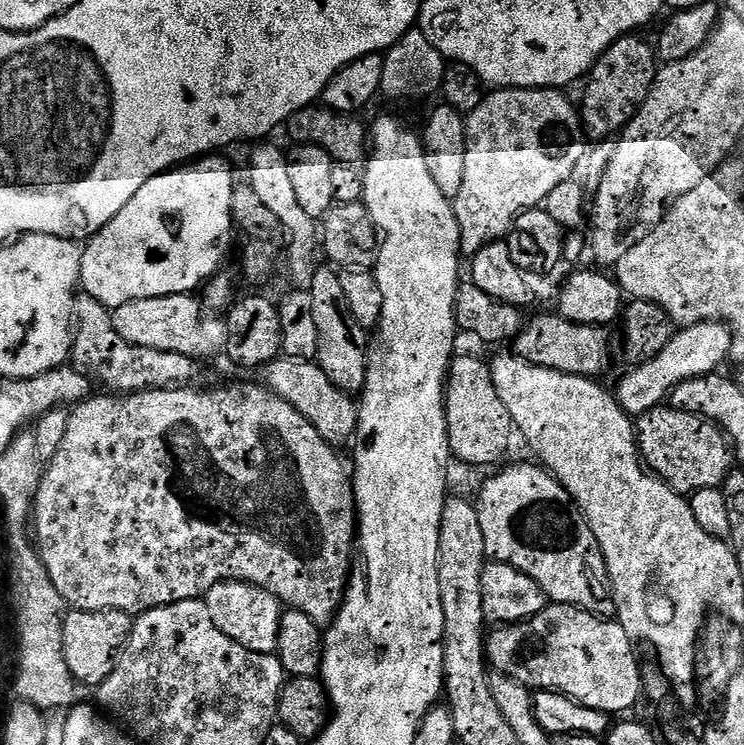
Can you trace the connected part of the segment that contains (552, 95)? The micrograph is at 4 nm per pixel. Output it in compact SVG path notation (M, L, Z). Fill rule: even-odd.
M498 88L489 91L484 100L478 106L478 110L467 113L464 125L466 126L466 138L468 139L468 149L466 150L466 171L462 178L462 190L458 190L455 200L452 201L452 209L458 218L460 227L460 251L465 257L471 258L480 252L488 244L495 244L503 241L512 230L512 224L523 212L528 212L532 208L539 208L543 205L546 194L558 186L558 182L566 182L577 175L576 167L586 160L586 137L584 135L584 125L580 122L580 113L575 103L564 97L563 91L554 88Z

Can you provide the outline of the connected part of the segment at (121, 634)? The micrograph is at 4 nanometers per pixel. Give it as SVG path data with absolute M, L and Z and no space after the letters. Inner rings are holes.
M98 610L97 612L69 611L64 617L62 626L62 654L66 654L66 666L70 666L70 674L76 679L77 685L87 686L92 680L100 684L110 678L110 674L116 665L116 659L120 657L120 651L124 649L124 643L132 633L133 617L122 610Z

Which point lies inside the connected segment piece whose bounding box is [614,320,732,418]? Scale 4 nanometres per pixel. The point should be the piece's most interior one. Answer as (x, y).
(695, 350)

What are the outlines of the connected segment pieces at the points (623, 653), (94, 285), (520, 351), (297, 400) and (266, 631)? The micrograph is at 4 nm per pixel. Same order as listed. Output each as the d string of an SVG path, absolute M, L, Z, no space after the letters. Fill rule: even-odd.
M549 603L540 611L537 616L532 616L529 620L519 620L516 624L506 624L497 627L495 630L489 631L486 636L486 660L495 671L502 676L509 676L511 680L517 680L533 690L547 690L549 692L561 692L563 696L568 696L572 700L577 700L582 706L590 706L594 710L602 710L609 714L615 712L624 712L620 714L628 714L632 707L642 700L642 664L636 661L636 652L634 642L626 634L626 630L622 630L622 626L612 618L601 618L592 615L590 612L584 611L582 608L574 608L571 604Z
M204 158L191 166L180 166L175 170L169 170L163 172L160 176L150 178L150 182L146 182L146 186L142 186L142 190L138 190L138 194L134 194L134 198L130 198L130 202L126 202L126 206L122 206L122 210L118 210L118 214L109 224L102 226L102 230L98 230L90 237L87 243L83 245L84 253L82 254L82 266L80 267L80 283L87 295L93 296L99 304L104 304L109 310L115 310L118 306L126 306L126 302L134 302L142 298L186 296L195 293L201 285L211 280L213 276L221 271L220 263L223 262L224 255L227 254L228 247L232 244L232 232L234 233L232 222L234 179L232 180L232 168L230 165L212 159L216 158Z
M559 314L536 316L527 321L514 340L515 355L540 368L558 370L571 376L600 378L612 364L612 336L607 327L575 324Z
M279 356L266 364L260 375L265 385L303 414L328 444L338 448L355 435L359 416L357 401L349 393L338 390L315 361Z
M223 580L208 591L206 603L214 626L218 626L226 638L246 646L246 650L275 653L282 605L274 594L241 580Z

